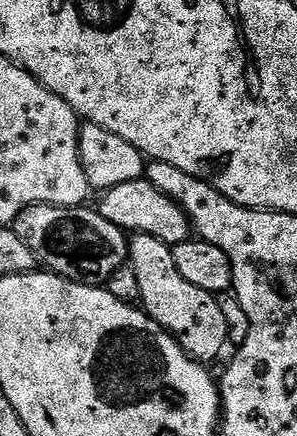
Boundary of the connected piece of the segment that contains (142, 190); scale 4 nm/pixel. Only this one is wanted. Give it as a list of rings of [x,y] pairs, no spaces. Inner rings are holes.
[[[145,177],[101,192],[99,199],[102,200],[96,203],[96,210],[121,231],[134,235],[151,235],[164,241],[170,248],[191,238],[190,218],[184,213],[181,205],[172,201],[172,197],[160,193],[160,189],[156,189],[156,185],[152,185]]]

